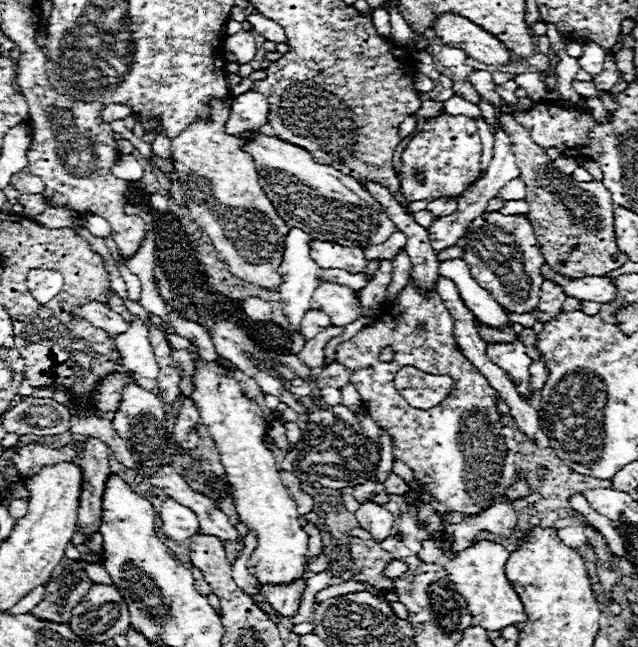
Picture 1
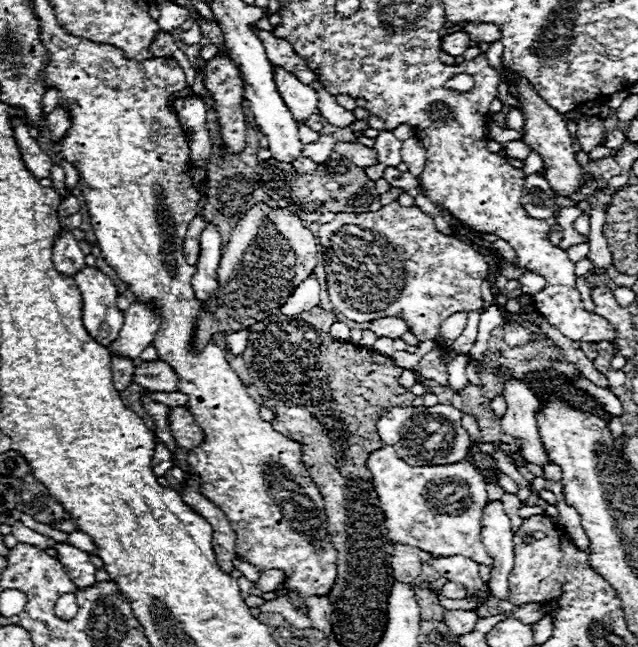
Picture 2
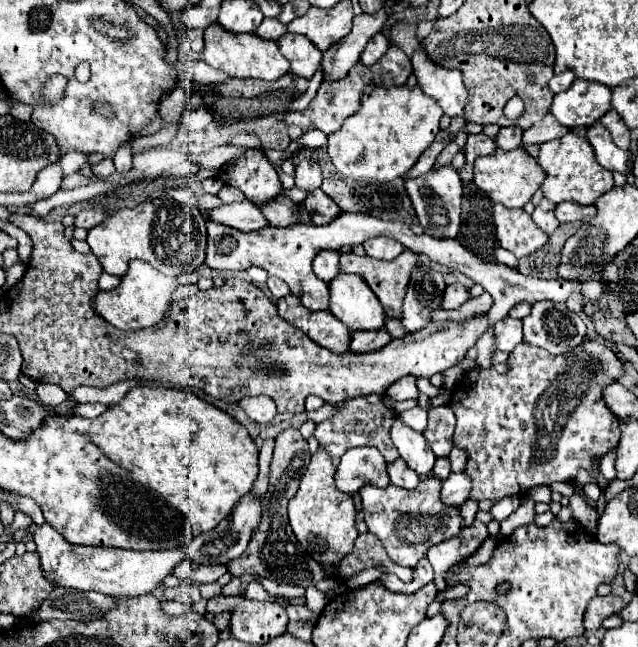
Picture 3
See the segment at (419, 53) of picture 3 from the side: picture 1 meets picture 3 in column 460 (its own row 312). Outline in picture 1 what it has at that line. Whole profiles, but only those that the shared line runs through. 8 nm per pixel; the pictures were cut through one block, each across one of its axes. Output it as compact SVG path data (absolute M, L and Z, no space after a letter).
M98 302L86 304L86 306L78 308L74 314L80 316L80 318L90 320L96 328L102 328L102 330L108 332L110 336L118 336L118 334L126 332L128 326L130 326L120 314L116 314L114 310L110 310L110 308L104 306L104 304L98 304Z

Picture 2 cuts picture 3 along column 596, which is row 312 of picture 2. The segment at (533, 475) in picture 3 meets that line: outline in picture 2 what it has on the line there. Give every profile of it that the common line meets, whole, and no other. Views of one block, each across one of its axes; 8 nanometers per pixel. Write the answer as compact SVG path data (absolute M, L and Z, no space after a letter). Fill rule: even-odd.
M392 202L392 204L388 204L388 206L382 206L378 212L364 212L364 214L340 212L340 214L336 214L336 218L334 218L332 222L320 226L320 230L318 230L318 240L320 240L320 244L324 246L324 268L326 268L326 284L328 284L330 302L334 304L334 308L336 308L338 312L342 312L342 314L344 314L348 320L352 320L352 322L358 322L358 324L360 324L360 322L372 322L374 318L380 318L380 316L398 316L398 318L406 320L410 332L422 342L422 340L428 340L428 338L430 338L430 340L436 340L436 336L438 336L438 332L440 332L440 324L442 324L448 316L452 316L452 314L456 314L456 312L480 310L482 304L484 304L482 294L480 294L480 286L482 286L482 282L488 278L488 272L490 272L488 256L482 254L482 252L478 252L478 250L474 250L470 244L464 244L462 240L458 240L458 238L454 238L454 236L442 234L442 232L434 226L434 220L432 220L428 214L424 214L420 208L416 208L416 206L404 208L404 206L400 206L398 202ZM354 260L360 262L360 268L362 268L364 272L354 272Z

